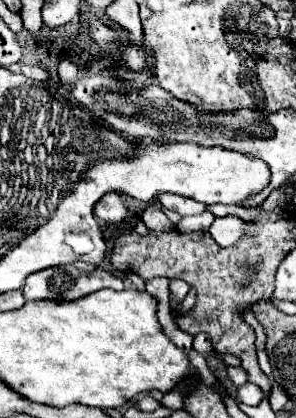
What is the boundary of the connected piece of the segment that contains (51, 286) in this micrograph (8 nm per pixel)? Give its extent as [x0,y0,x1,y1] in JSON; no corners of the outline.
[23,264,124,302]

